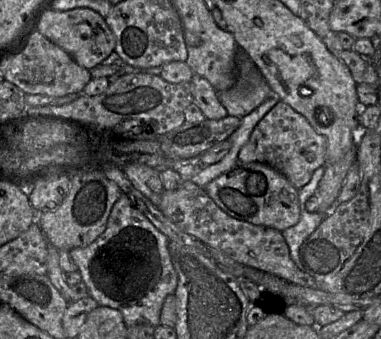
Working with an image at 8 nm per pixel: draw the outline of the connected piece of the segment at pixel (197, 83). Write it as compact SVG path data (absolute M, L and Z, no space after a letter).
M194 74L190 84L193 103L201 109L206 119L217 120L228 116L216 89L207 79Z

